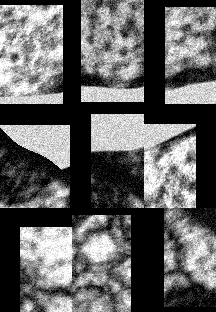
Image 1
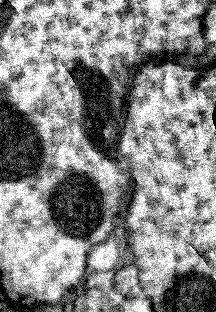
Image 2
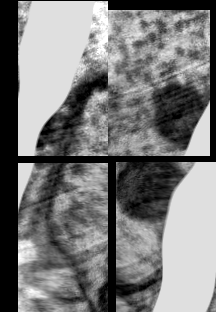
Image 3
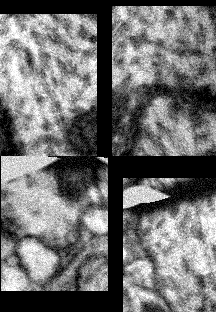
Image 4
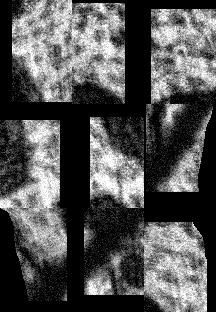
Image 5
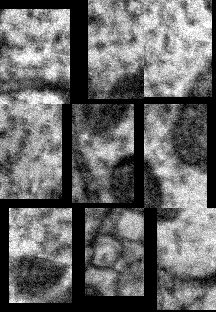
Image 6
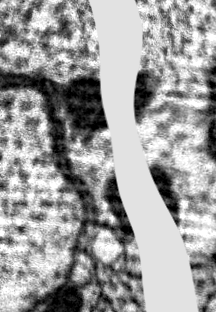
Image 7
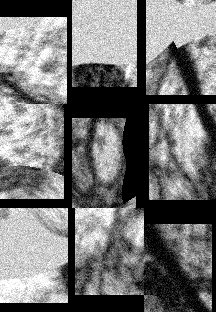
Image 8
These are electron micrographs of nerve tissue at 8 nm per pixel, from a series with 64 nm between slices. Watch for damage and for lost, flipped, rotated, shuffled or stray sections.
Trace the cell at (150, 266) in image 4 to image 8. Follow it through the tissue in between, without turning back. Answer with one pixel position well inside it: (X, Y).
(162, 155)

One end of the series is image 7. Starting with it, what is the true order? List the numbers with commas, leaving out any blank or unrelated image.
7, 5, 4, 1, 6, 3, 2, 8

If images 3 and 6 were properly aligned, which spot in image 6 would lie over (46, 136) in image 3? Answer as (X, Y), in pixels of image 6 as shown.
(87, 125)

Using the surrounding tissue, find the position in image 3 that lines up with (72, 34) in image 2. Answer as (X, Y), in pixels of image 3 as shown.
(164, 54)

